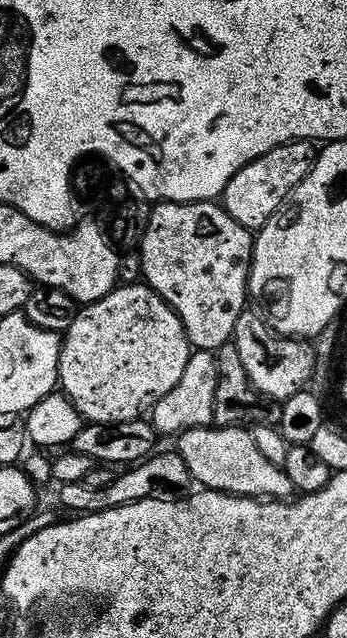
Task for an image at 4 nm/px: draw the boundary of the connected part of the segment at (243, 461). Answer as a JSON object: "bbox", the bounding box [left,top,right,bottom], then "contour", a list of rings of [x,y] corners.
{"bbox":[174,424,294,499],"contour":[[[239,424],[219,427],[185,429],[175,438],[174,449],[180,453],[189,469],[191,480],[197,486],[217,489],[219,493],[237,493],[240,497],[261,499],[288,499],[294,490],[288,473],[276,465],[258,447],[251,432]]]}

